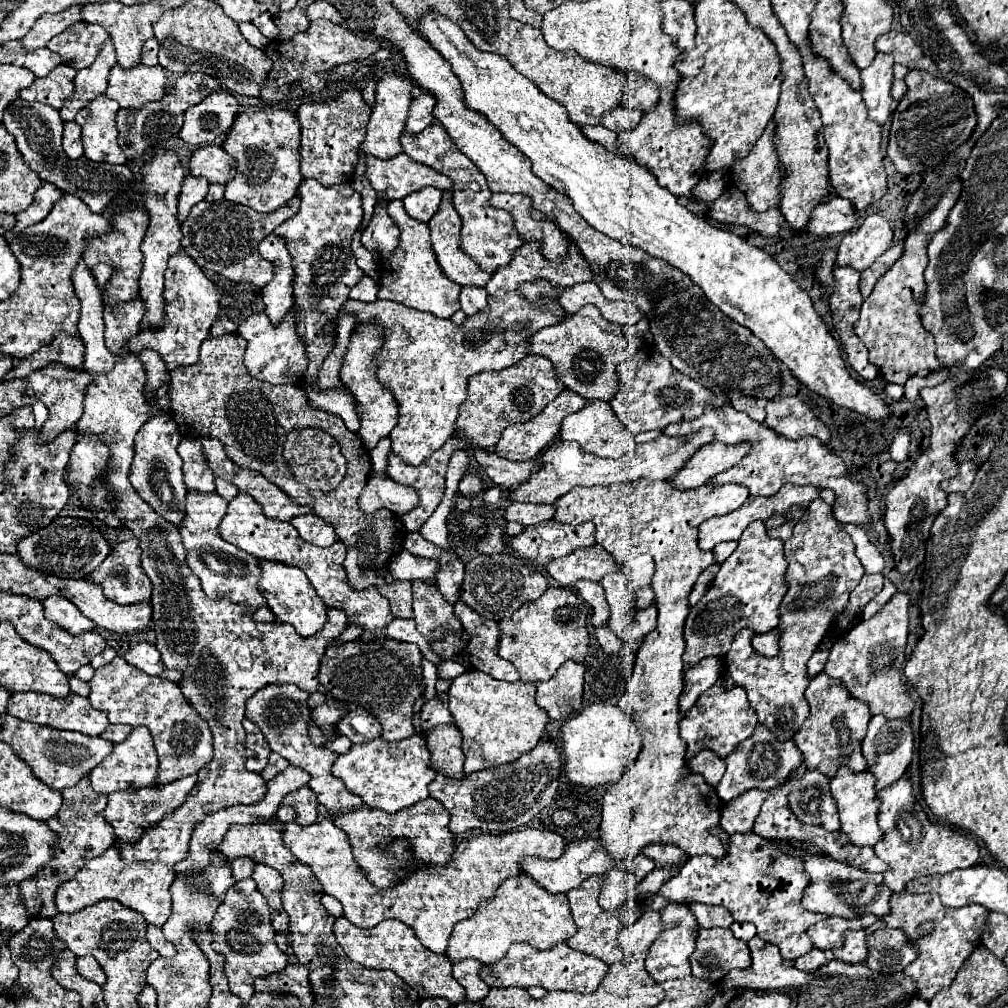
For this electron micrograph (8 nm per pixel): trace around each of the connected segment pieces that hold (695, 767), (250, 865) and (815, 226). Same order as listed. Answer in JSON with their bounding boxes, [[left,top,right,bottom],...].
[[690,749,726,787],[232,857,256,881],[806,195,856,235]]

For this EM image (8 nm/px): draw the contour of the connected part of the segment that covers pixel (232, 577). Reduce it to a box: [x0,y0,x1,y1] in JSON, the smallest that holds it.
[180,493,268,609]

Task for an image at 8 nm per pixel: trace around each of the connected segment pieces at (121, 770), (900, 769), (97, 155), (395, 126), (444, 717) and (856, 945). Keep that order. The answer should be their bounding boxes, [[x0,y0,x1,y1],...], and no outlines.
[[90,727,160,795],[862,715,914,791],[76,95,126,163],[360,73,414,159],[420,693,454,733],[832,929,866,963]]

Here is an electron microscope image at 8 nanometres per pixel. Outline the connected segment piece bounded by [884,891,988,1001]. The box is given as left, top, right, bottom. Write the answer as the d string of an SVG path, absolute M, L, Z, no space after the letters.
M906 891L892 893L890 913L884 917L888 927L902 929L910 939L910 947L918 951L918 957L904 967L904 975L916 985L916 997L932 1001L936 993L950 987L964 959L980 945L978 935L986 919L988 909L982 905L964 905L960 909L946 907L940 903L938 895L910 895Z

